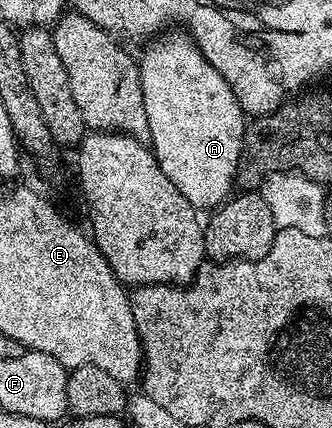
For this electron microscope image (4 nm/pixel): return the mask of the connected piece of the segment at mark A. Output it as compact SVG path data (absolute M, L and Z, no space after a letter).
M168 31L159 39L153 40L148 47L144 58L139 58L138 64L140 86L146 99L146 119L150 123L150 148L166 179L170 179L170 183L174 183L174 187L178 187L178 191L186 195L186 199L197 211L215 210L233 192L232 181L234 185L242 165L246 132L244 108L236 102L234 91L230 91L226 79L218 75L216 68L205 59L191 37L180 31Z

